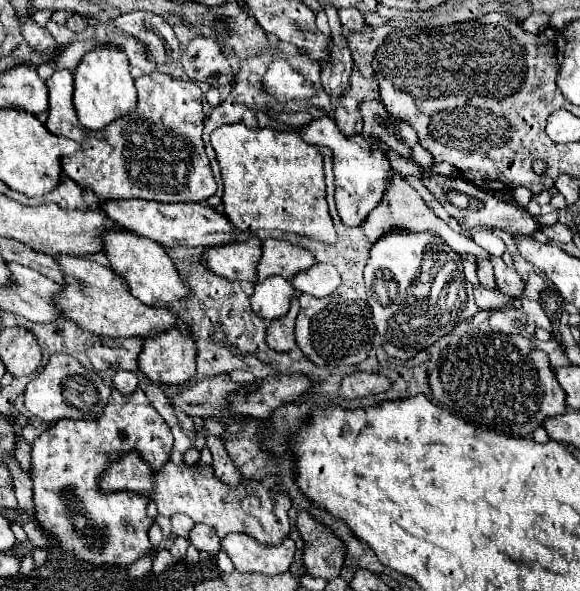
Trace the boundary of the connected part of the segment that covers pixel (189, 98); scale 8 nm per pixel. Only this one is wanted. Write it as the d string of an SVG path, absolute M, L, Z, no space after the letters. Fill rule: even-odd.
M62 69L54 71L50 79L46 79L46 87L50 93L50 109L48 109L48 131L56 135L64 135L80 145L74 155L62 159L64 175L70 177L84 189L94 191L100 199L150 199L160 203L186 203L186 201L206 201L216 193L216 181L210 171L210 161L204 153L202 141L202 91L194 81L176 79L164 73L148 73L136 79L138 89L138 107L116 119L110 127L110 135L100 137L98 133L88 135L81 127L76 109L72 105L72 73Z

